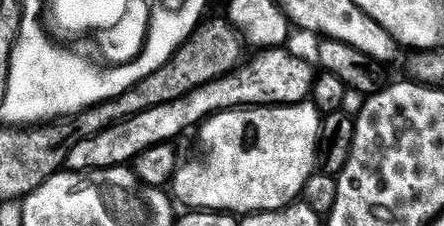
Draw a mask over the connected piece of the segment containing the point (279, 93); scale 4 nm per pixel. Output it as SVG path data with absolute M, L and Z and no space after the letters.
M263 49L260 50L258 53L255 53L255 56L248 58L246 61L239 64L238 67L235 68L234 71L230 71L228 75L222 75L220 79L217 81L209 81L209 85L201 85L201 89L193 89L193 93L189 93L185 97L181 97L177 101L169 101L169 105L157 105L157 109L149 109L145 113L137 113L132 117L132 119L122 119L119 123L121 125L121 129L127 129L127 125L133 125L134 123L137 123L139 119L143 119L143 117L157 117L159 119L159 125L157 125L157 133L161 133L161 135L157 135L155 139L153 139L153 144L151 144L151 141L149 143L145 143L145 149L153 149L157 145L161 145L162 143L171 143L172 141L175 141L175 138L178 137L178 135L183 135L186 133L187 130L192 127L192 129L198 128L200 125L207 122L208 119L211 118L213 115L219 115L222 111L237 111L240 109L246 109L248 107L292 107L294 103L305 103L310 100L311 97L311 90L313 89L313 85L315 84L315 76L317 74L316 68L313 66L311 68L311 63L307 59L302 59L299 55L294 55L291 51L279 51L280 49Z

